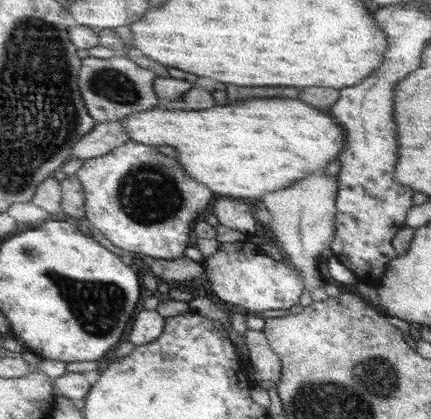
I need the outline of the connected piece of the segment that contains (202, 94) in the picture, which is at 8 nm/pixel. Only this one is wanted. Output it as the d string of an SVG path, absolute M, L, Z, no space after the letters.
M203 77L199 79L195 88L190 90L183 99L175 102L161 102L161 108L171 110L207 110L207 108L215 108L215 92L217 92L217 82L211 78Z

